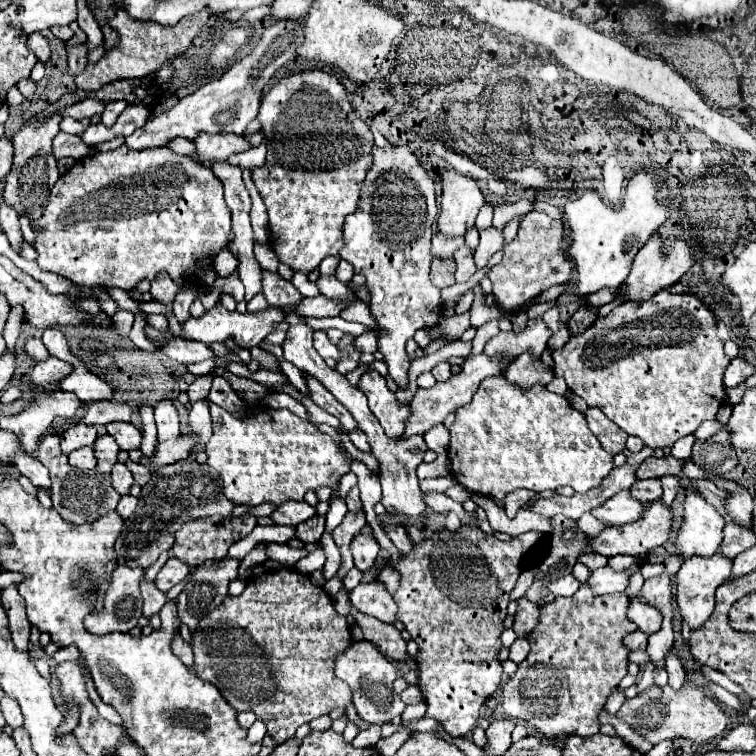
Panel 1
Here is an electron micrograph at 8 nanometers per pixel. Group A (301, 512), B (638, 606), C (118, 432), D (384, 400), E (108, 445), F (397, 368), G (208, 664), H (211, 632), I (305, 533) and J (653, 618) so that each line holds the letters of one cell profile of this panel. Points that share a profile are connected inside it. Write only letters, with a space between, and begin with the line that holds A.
A
B J
C
D
E
F
G H
I

